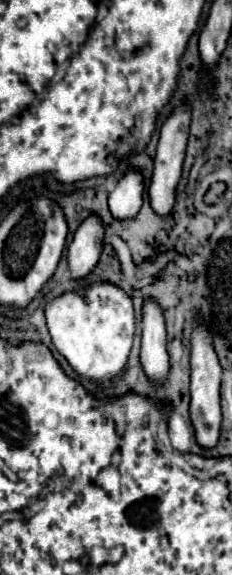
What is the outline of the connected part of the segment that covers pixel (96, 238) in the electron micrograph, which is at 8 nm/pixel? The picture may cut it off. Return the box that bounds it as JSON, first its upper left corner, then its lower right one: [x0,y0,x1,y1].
[67,213,105,279]

